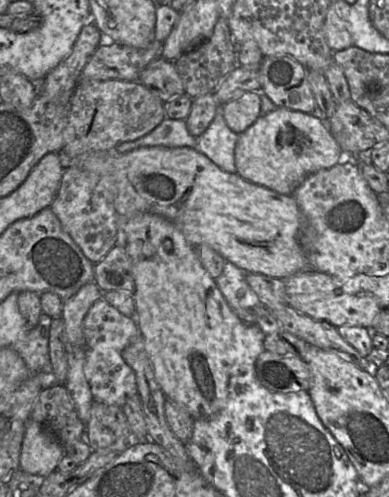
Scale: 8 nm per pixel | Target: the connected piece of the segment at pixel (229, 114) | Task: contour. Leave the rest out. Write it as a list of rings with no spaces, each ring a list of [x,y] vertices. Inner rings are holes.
[[[245,92],[222,105],[220,111],[227,126],[239,135],[261,115],[261,99],[255,92]]]

